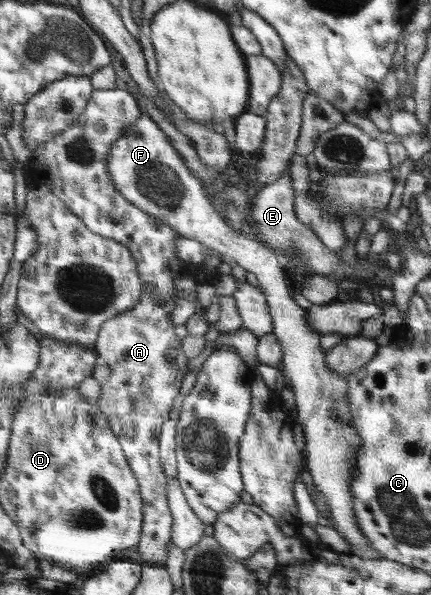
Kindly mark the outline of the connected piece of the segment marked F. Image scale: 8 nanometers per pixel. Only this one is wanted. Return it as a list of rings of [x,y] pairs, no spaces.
[[[140,116],[124,136],[114,142],[108,156],[108,171],[115,188],[128,203],[158,218],[176,233],[197,240],[202,245],[234,260],[245,270],[253,272],[269,306],[273,328],[270,333],[282,346],[282,372],[288,382],[304,434],[305,465],[313,482],[326,498],[326,508],[332,516],[332,526],[362,560],[378,560],[380,555],[370,547],[370,541],[358,529],[350,482],[354,480],[354,458],[362,446],[362,438],[352,428],[352,415],[348,407],[348,379],[328,369],[327,352],[320,347],[320,337],[309,322],[306,309],[292,298],[284,279],[283,257],[266,247],[252,233],[235,232],[215,211],[205,188],[186,167],[182,155],[172,147],[169,137],[150,116]]]

